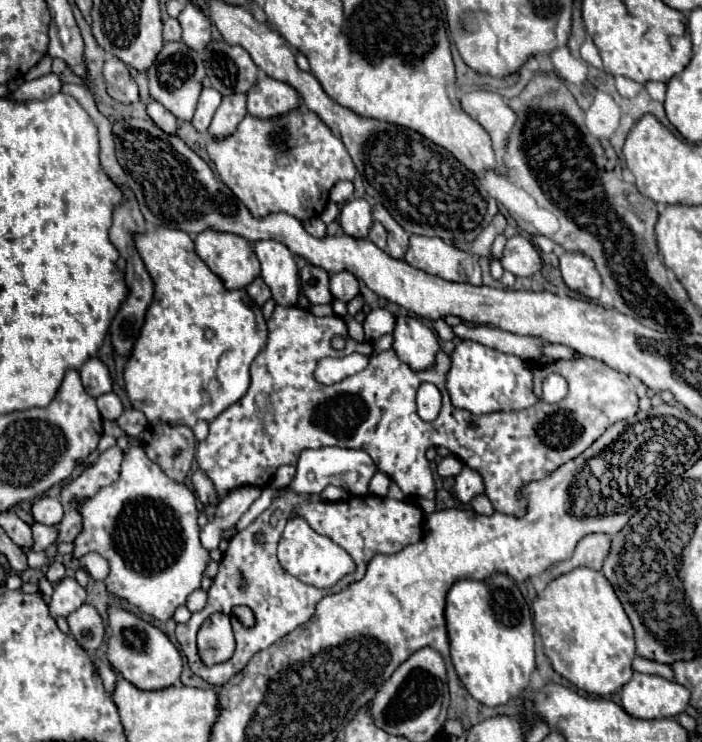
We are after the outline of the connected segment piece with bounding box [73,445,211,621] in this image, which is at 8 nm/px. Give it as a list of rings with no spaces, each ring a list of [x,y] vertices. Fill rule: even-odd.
[[[127,447],[121,477],[93,497],[79,499],[77,509],[83,529],[73,541],[73,555],[83,557],[95,551],[109,561],[111,571],[105,583],[111,595],[127,599],[155,619],[167,621],[201,587],[211,555],[199,541],[195,495],[185,485],[173,483],[147,457],[143,447]]]

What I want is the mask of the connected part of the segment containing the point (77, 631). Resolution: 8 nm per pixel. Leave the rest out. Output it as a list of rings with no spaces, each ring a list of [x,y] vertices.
[[[87,603],[81,605],[77,611],[73,611],[73,615],[67,617],[67,623],[69,623],[71,635],[83,649],[95,651],[103,643],[105,629],[95,607]]]

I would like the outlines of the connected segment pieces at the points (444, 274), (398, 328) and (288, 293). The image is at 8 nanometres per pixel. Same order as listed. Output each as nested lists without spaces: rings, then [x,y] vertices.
[[[413,235],[405,261],[425,273],[437,275],[445,281],[481,281],[481,269],[473,253],[453,247],[437,237]]]
[[[397,317],[393,329],[393,351],[413,369],[423,371],[433,365],[439,351],[437,335],[415,317]]]
[[[257,241],[253,251],[261,263],[261,277],[281,307],[293,307],[299,301],[299,271],[291,251],[279,241]]]

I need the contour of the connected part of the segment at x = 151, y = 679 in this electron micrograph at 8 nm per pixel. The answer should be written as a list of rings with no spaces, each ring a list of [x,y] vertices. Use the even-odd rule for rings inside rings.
[[[109,605],[107,615],[107,659],[113,669],[143,691],[161,691],[179,683],[183,659],[161,629],[117,605]]]

